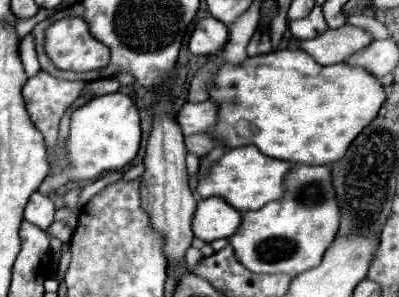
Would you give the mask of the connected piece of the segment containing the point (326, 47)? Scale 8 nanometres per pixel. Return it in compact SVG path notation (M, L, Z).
M341 26L341 28L327 28L327 32L309 38L309 40L299 40L297 48L311 54L317 64L329 66L329 64L339 64L353 52L363 50L369 42L373 40L371 34L367 34L361 28L355 26Z

